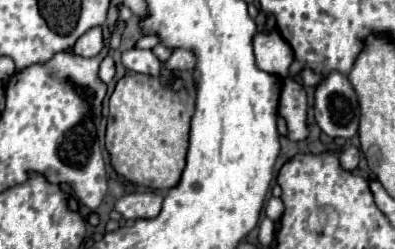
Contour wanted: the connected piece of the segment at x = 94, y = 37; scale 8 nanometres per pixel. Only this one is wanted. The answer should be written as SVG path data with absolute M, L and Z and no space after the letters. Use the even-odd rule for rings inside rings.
M95 26L87 30L73 46L73 52L83 58L95 58L103 50L103 28Z

